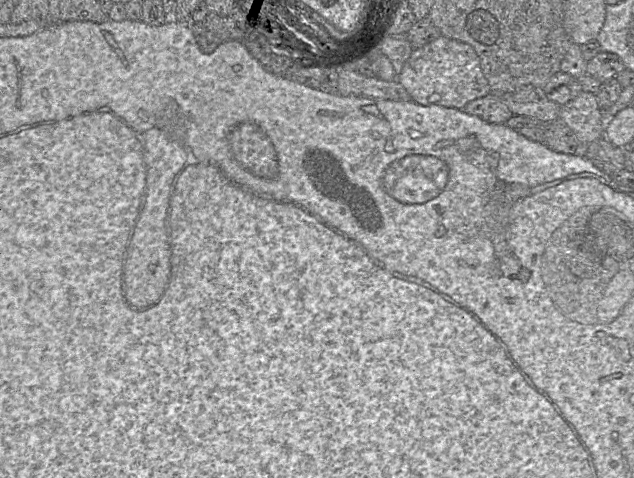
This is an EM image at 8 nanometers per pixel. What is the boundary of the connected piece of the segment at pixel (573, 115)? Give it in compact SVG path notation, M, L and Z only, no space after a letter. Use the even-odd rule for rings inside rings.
M581 91L562 105L559 118L572 130L581 144L591 143L604 135L605 115L596 95Z

